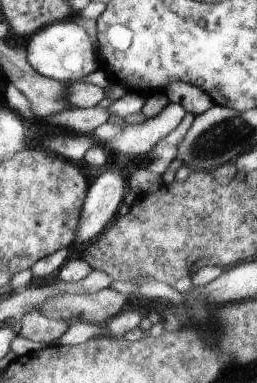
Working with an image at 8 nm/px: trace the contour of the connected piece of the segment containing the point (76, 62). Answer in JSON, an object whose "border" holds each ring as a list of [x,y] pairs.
{"border":[[[68,18],[51,22],[42,29],[36,30],[24,42],[24,48],[27,62],[35,72],[62,83],[75,82],[98,69],[96,51],[91,47],[87,32],[81,25]]]}

